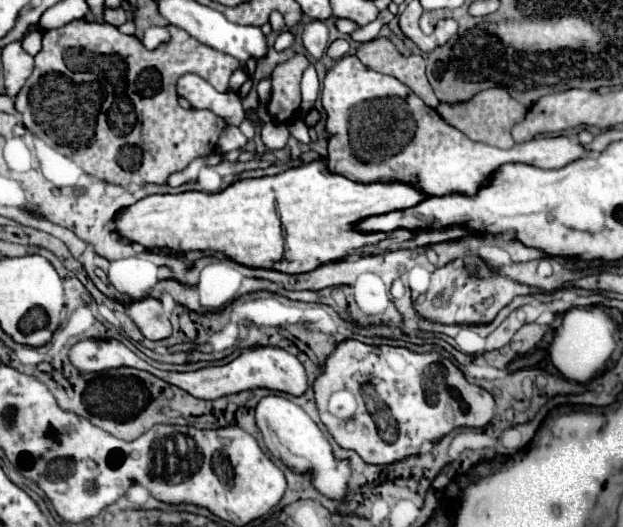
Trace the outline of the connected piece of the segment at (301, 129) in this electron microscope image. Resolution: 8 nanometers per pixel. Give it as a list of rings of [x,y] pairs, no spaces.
[[[297,120],[292,125],[290,125],[288,129],[291,136],[295,137],[297,140],[305,144],[309,144],[311,142],[309,129],[302,120]]]

